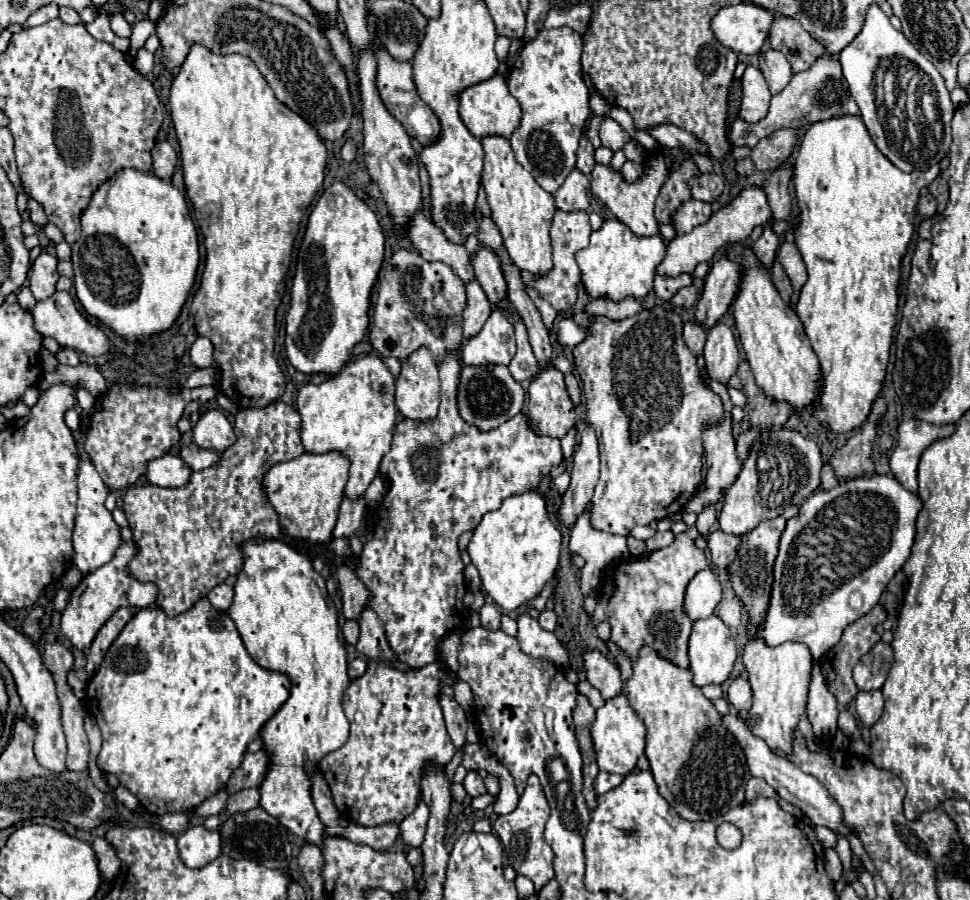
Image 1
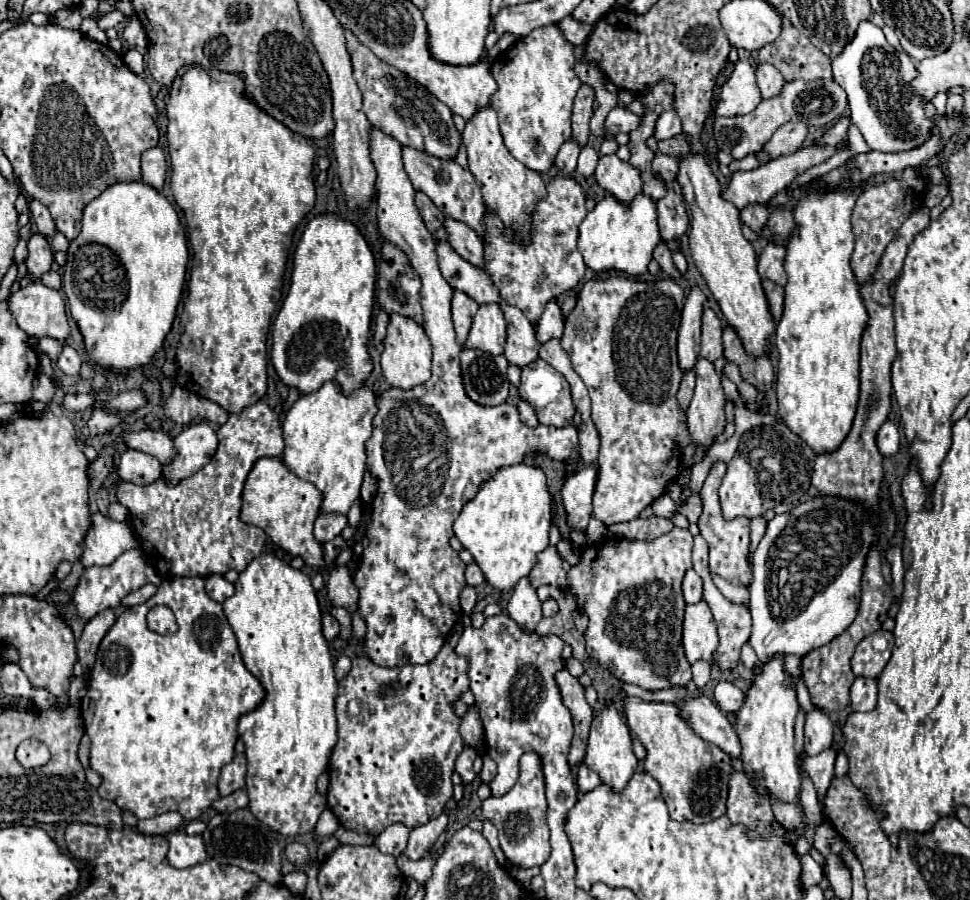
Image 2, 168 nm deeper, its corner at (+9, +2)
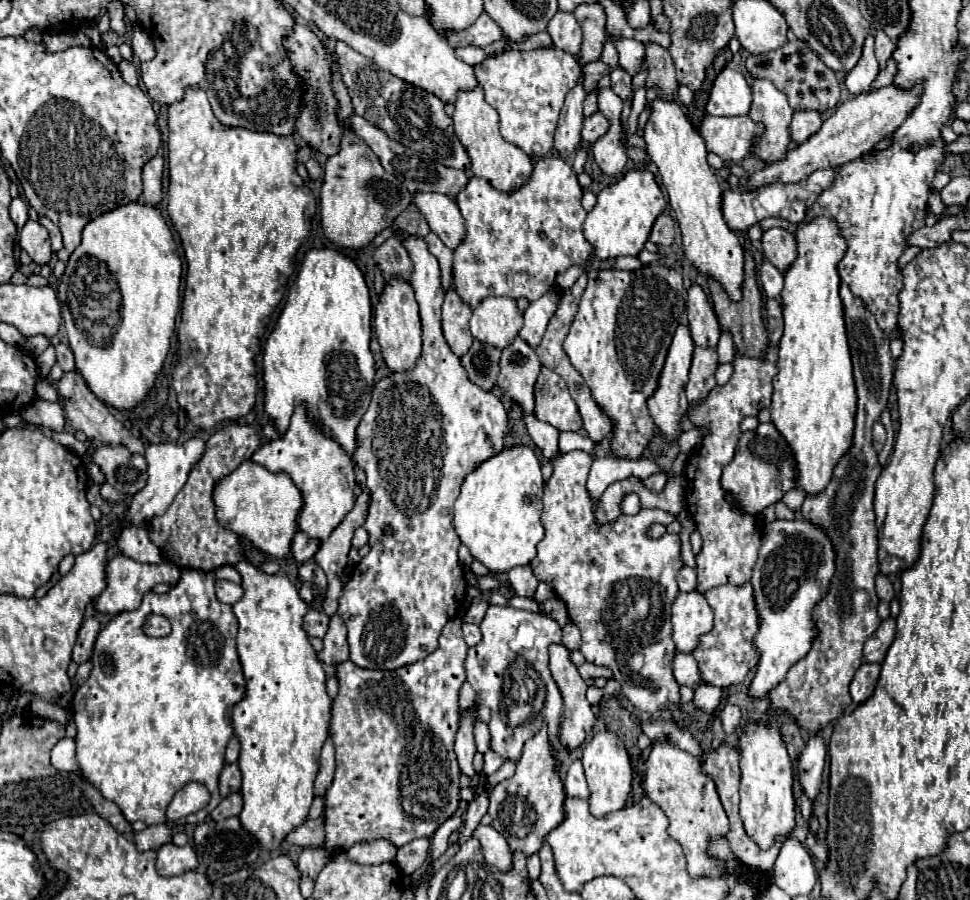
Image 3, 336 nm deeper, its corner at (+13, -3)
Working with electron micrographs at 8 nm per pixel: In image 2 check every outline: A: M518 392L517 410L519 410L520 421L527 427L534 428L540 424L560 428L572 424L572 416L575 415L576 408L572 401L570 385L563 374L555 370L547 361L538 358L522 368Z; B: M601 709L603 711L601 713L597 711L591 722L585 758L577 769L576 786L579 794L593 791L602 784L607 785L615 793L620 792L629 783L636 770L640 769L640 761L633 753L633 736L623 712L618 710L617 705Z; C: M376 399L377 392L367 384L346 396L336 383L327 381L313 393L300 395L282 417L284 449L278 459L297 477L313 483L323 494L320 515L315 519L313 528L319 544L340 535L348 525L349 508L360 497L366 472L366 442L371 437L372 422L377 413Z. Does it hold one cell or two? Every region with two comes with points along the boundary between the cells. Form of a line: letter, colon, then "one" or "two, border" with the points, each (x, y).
A: two, border (519, 398), (522, 397), (532, 407), (539, 423)
B: two, border (581, 762), (586, 764), (600, 778), (602, 783)
C: two, border (320, 514), (335, 512), (346, 516)

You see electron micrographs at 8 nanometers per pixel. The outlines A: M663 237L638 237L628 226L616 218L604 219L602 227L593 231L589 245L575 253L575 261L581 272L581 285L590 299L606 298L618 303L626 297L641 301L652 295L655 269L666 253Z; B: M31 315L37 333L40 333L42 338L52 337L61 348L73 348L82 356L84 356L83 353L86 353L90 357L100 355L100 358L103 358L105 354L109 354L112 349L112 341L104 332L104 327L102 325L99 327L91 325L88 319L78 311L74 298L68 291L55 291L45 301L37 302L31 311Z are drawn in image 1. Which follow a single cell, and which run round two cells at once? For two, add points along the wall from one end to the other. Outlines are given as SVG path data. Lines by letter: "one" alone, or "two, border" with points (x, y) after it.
A: one
B: one

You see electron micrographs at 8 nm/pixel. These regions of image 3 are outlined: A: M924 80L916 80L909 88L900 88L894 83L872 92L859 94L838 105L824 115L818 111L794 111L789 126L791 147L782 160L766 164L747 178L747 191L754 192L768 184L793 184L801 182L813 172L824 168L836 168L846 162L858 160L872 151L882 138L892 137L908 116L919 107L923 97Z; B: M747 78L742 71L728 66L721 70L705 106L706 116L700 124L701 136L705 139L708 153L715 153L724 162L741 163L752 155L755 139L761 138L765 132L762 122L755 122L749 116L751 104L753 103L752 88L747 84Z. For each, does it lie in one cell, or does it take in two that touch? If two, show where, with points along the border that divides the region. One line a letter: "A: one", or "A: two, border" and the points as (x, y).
A: two, border (823, 117), (821, 125), (809, 137), (801, 143), (791, 146)
B: two, border (707, 115), (727, 116), (747, 115)

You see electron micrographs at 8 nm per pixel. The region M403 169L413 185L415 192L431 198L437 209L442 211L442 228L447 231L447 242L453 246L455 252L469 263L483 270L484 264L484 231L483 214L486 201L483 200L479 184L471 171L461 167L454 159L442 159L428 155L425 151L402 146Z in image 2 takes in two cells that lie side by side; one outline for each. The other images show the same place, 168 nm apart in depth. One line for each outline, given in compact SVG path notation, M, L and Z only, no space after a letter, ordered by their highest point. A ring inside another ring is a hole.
M402 146L402 160L403 169L415 192L423 192L429 196L437 209L442 211L442 216L467 223L468 227L472 227L483 238L486 230L483 223L486 201L483 200L479 184L469 168L461 167L454 159L442 159L406 146Z
M444 216L442 228L447 231L447 242L453 246L455 252L469 263L483 270L484 241L467 223Z

